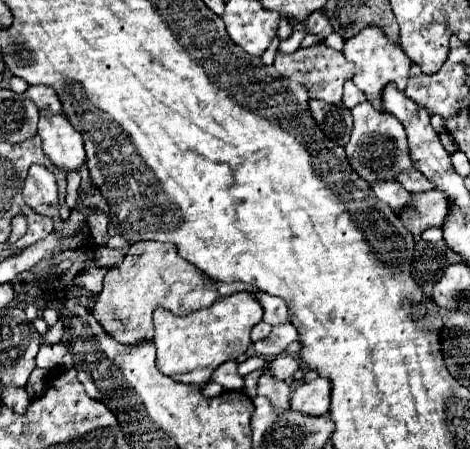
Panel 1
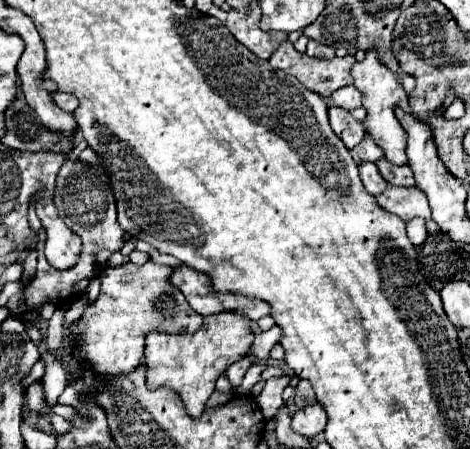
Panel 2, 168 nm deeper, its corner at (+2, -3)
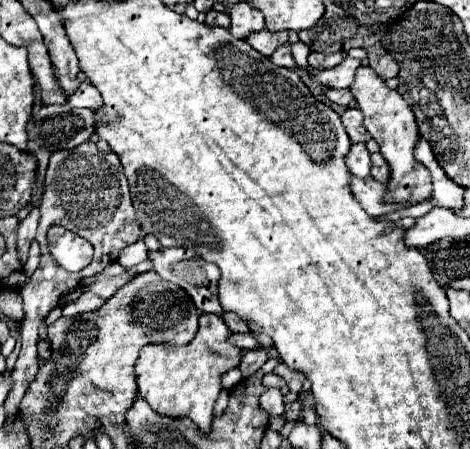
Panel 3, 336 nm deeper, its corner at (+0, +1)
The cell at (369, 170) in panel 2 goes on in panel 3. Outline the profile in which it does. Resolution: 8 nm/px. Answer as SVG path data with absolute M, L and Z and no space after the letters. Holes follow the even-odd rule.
M356 142L350 146L350 152L346 154L346 166L354 176L370 176L370 152L366 150L364 142Z

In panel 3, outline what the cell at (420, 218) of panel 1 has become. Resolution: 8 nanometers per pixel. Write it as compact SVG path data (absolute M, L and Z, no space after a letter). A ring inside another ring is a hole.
M350 176L350 192L354 194L354 198L362 204L362 208L370 214L370 216L380 216L380 214L388 214L388 212L394 212L396 208L400 208L400 206L396 206L396 204L384 204L382 202L382 194L386 192L386 184L380 184L380 182L376 182L376 180L372 180L370 176L368 178L358 178L358 176Z

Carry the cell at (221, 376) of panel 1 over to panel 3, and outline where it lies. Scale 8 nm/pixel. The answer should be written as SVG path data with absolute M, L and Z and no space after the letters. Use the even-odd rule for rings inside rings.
M256 348L256 350L248 350L244 352L242 356L242 362L240 362L240 372L244 374L244 378L252 376L256 370L262 368L262 364L270 358L268 350L266 348Z

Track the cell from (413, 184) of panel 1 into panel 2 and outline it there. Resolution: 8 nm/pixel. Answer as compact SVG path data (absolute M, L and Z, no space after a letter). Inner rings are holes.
M380 160L376 166L388 184L414 186L414 174L410 172L410 166L398 166L398 164L392 164L388 160Z

